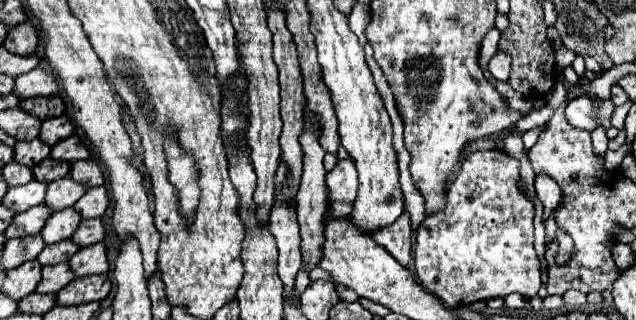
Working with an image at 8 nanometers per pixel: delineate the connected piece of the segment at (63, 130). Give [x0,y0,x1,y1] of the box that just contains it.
[40,115,72,145]

